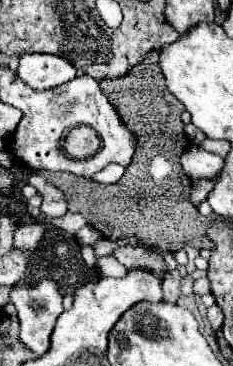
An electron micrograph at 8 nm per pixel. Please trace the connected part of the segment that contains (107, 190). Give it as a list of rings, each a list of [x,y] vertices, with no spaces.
[[[153,50],[145,56],[145,60],[137,66],[133,66],[123,78],[119,80],[101,80],[99,86],[105,90],[107,98],[111,98],[113,106],[117,106],[117,112],[121,114],[123,122],[137,134],[139,138],[139,146],[137,146],[137,154],[133,156],[131,166],[127,166],[123,178],[114,184],[99,184],[87,176],[77,176],[71,172],[39,172],[41,176],[45,176],[45,180],[49,180],[53,186],[57,186],[69,202],[69,212],[79,212],[93,228],[97,228],[105,238],[117,240],[117,238],[127,238],[127,236],[137,236],[141,238],[145,244],[151,246],[159,246],[165,248],[169,252],[177,252],[183,246],[193,246],[197,250],[201,248],[213,248],[213,242],[207,238],[205,234],[205,226],[207,222],[211,222],[212,218],[201,216],[197,212],[197,208],[191,204],[189,196],[191,196],[191,180],[187,178],[187,174],[181,168],[181,154],[183,150],[189,146],[187,134],[185,134],[185,124],[181,122],[181,114],[185,110],[185,106],[167,90],[165,84],[165,76],[161,72],[159,66],[159,54]]]

